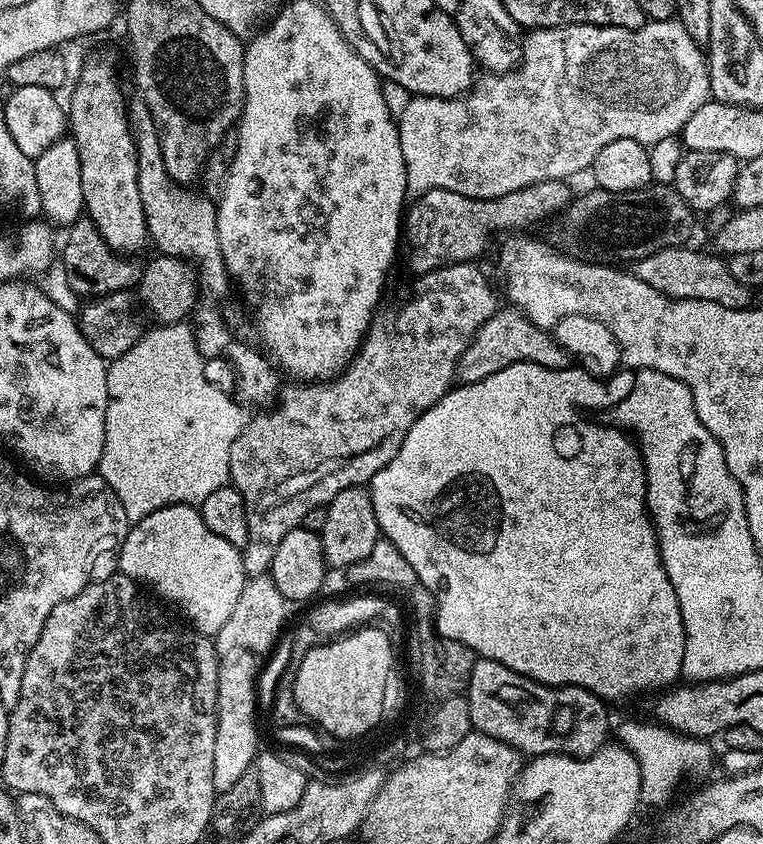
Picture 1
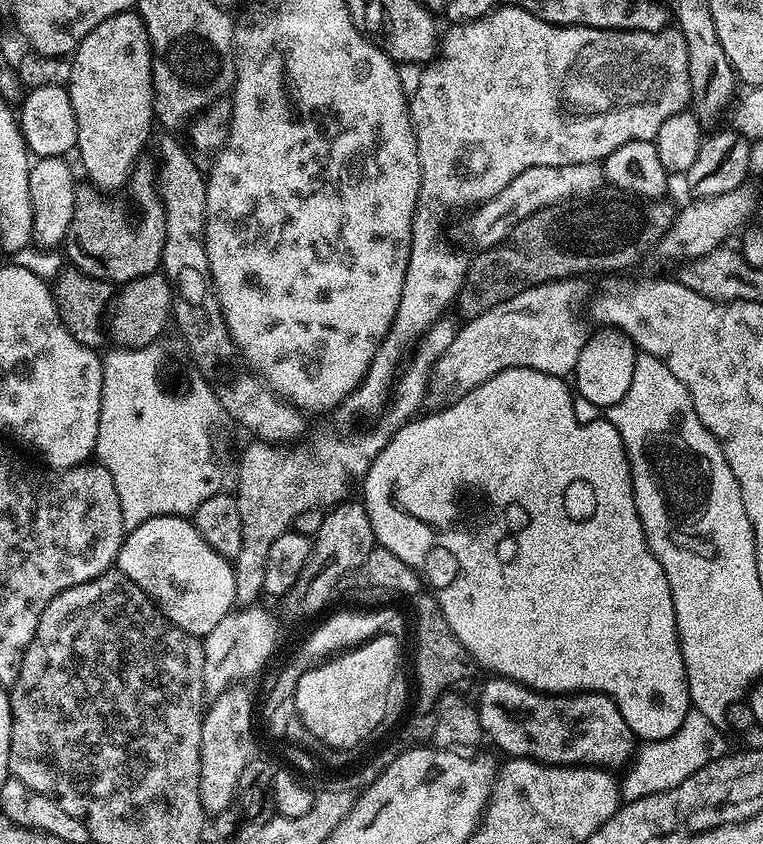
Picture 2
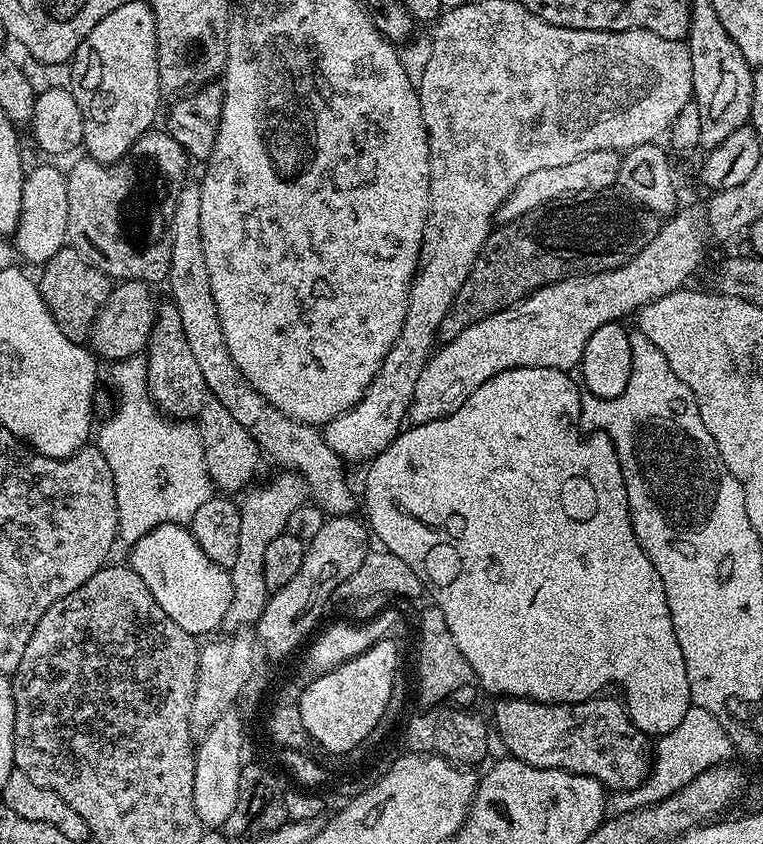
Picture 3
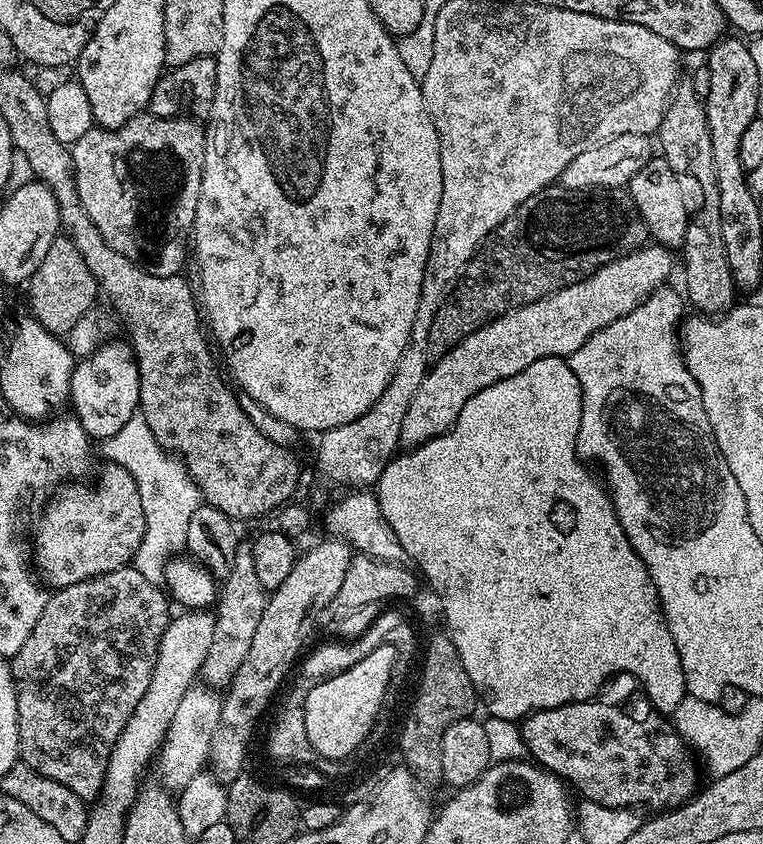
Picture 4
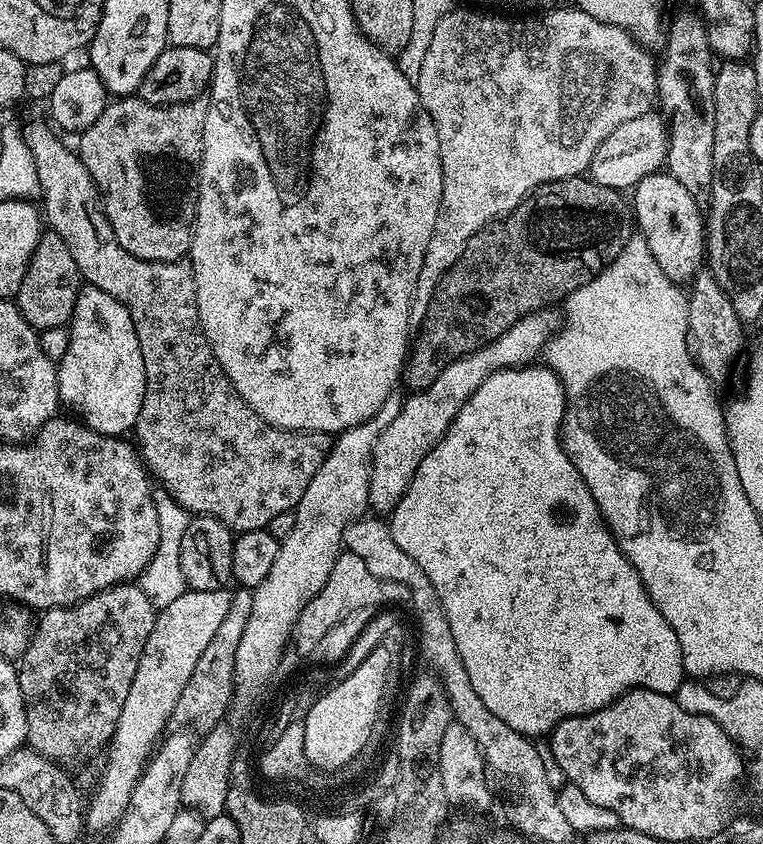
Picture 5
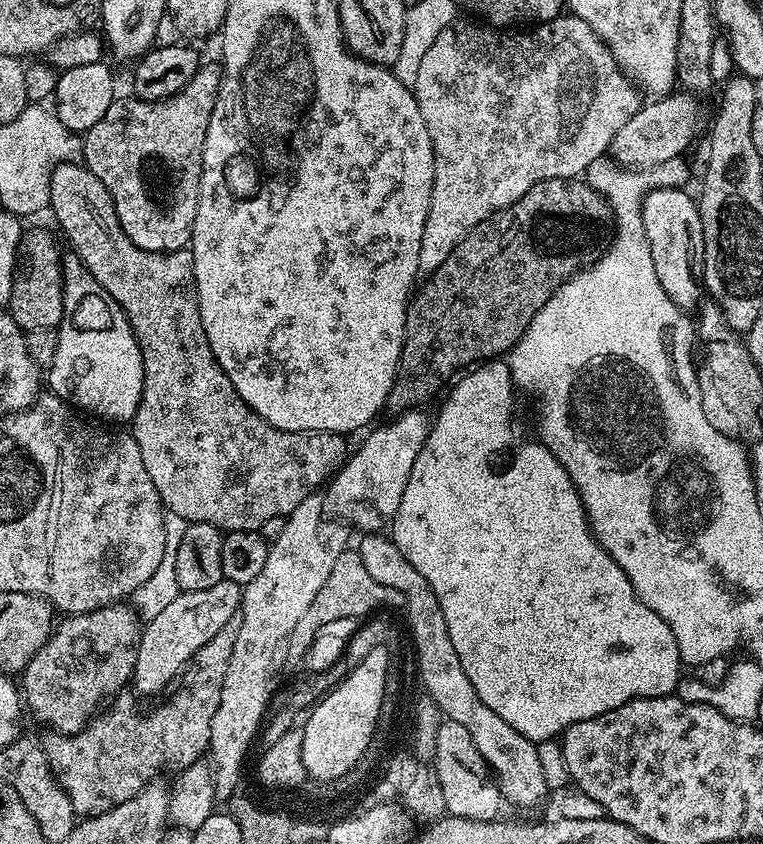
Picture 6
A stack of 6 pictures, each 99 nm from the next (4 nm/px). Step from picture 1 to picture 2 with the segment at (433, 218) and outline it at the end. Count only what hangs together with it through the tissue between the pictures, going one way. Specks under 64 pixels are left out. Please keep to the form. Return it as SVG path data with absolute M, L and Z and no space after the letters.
M582 162L574 166L530 166L530 170L522 170L506 190L498 190L494 198L485 200L483 204L473 207L467 213L468 221L464 228L468 231L468 240L473 249L492 248L503 242L507 236L530 214L555 204L567 204L569 200L587 200L597 195L605 187L604 169L599 163Z

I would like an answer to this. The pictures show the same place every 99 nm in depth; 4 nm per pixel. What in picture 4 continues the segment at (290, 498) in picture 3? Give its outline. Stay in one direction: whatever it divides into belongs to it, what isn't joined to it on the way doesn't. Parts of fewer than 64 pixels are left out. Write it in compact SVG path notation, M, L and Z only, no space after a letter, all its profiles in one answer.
M241 543L234 558L234 566L230 566L230 574L218 588L218 599L214 605L214 635L210 641L210 650L206 650L206 662L200 668L205 685L222 690L232 681L234 674L238 674L238 666L242 666L250 645L254 643L258 621L262 619L262 610L267 604L268 596L254 571L252 545Z

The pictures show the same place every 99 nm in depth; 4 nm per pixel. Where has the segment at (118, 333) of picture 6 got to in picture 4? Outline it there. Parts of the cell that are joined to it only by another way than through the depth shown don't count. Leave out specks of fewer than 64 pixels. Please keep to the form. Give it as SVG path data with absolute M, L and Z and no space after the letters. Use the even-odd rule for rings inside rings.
M112 340L108 344L107 341L83 357L73 367L68 394L71 411L89 438L103 442L118 434L140 407L140 375L131 343ZM87 384L92 384L92 388L87 388Z

